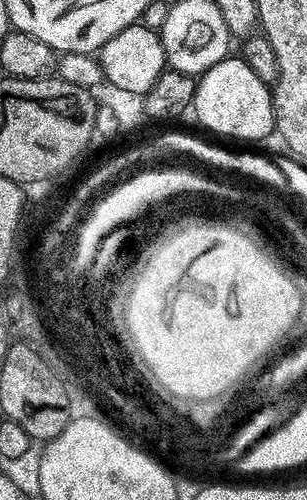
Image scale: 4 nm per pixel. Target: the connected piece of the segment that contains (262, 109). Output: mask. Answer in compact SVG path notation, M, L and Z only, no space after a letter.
M226 58L220 60L215 66L211 66L207 71L201 73L197 80L197 89L195 90L195 98L193 99L193 106L191 109L192 115L197 115L197 120L209 132L214 132L217 136L234 136L237 140L261 140L264 136L273 136L275 132L275 125L273 122L273 94L270 85L263 83L259 78L259 74L255 74L255 70L251 70L251 66L243 58Z

